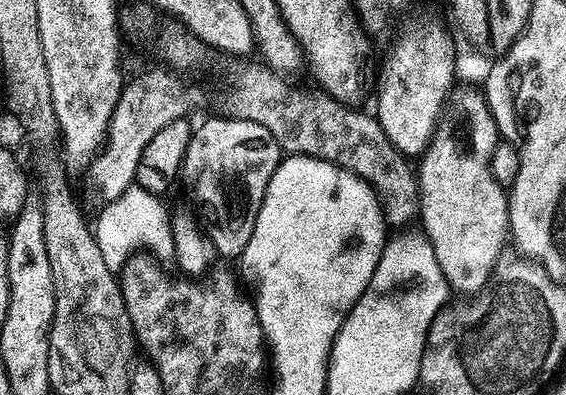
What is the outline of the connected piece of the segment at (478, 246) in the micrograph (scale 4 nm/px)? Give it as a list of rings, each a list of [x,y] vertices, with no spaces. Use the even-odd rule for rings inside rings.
[[[480,90],[459,91],[452,96],[429,148],[419,161],[419,223],[425,226],[423,234],[429,240],[431,249],[435,249],[435,261],[439,261],[439,269],[443,269],[443,277],[449,282],[450,288],[456,294],[458,291],[461,295],[473,297],[490,286],[493,268],[502,258],[501,250],[504,249],[505,243],[507,247],[507,240],[510,238],[509,197],[506,188],[497,183],[489,172],[491,153],[499,141],[499,136],[484,94]]]

